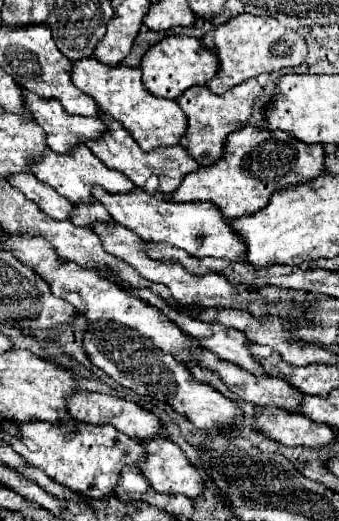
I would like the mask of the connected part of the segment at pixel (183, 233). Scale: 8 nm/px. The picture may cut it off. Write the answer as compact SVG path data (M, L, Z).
M94 188L94 198L106 206L118 224L130 228L144 242L176 246L194 258L212 256L230 262L248 262L244 238L232 230L230 220L212 202L172 202L164 200L164 196L146 196L140 188L134 188L130 194L108 194L102 188Z

